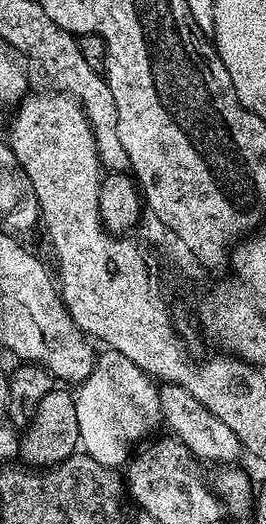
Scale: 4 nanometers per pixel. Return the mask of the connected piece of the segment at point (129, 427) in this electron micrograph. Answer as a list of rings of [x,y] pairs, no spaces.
[[[108,347],[103,351],[96,356],[91,375],[80,383],[74,394],[78,433],[82,450],[87,455],[106,467],[118,468],[128,462],[133,445],[156,424],[160,424],[162,420],[160,397],[154,380],[147,376],[139,366],[134,365],[129,357]]]

